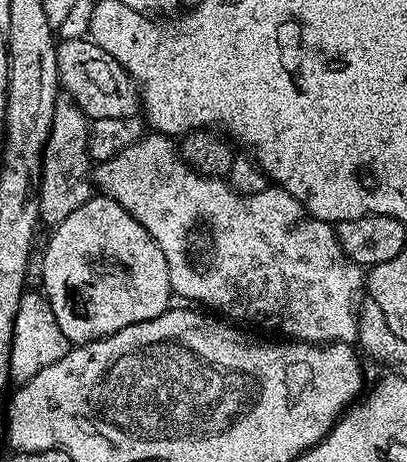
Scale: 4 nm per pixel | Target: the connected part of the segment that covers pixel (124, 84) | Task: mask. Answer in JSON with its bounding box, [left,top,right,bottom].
[57,38,139,121]

